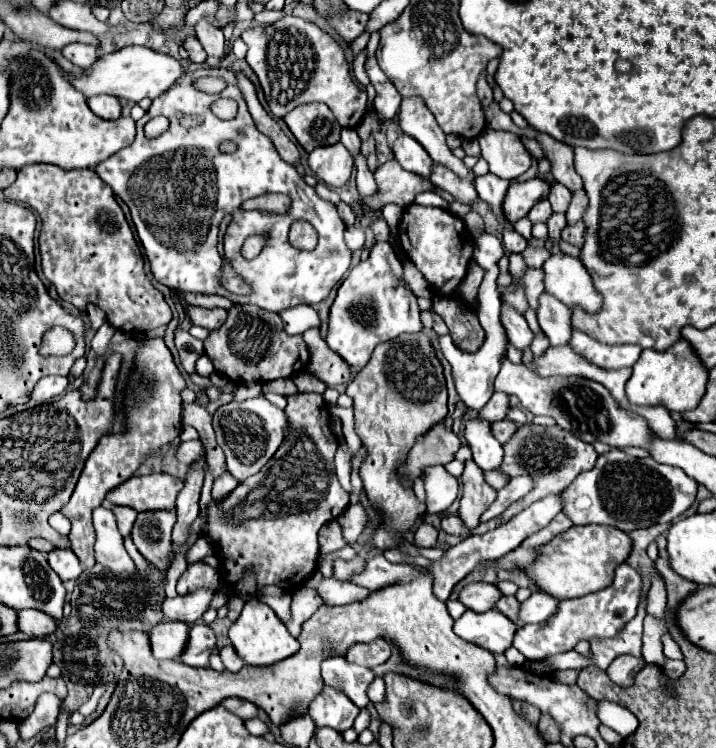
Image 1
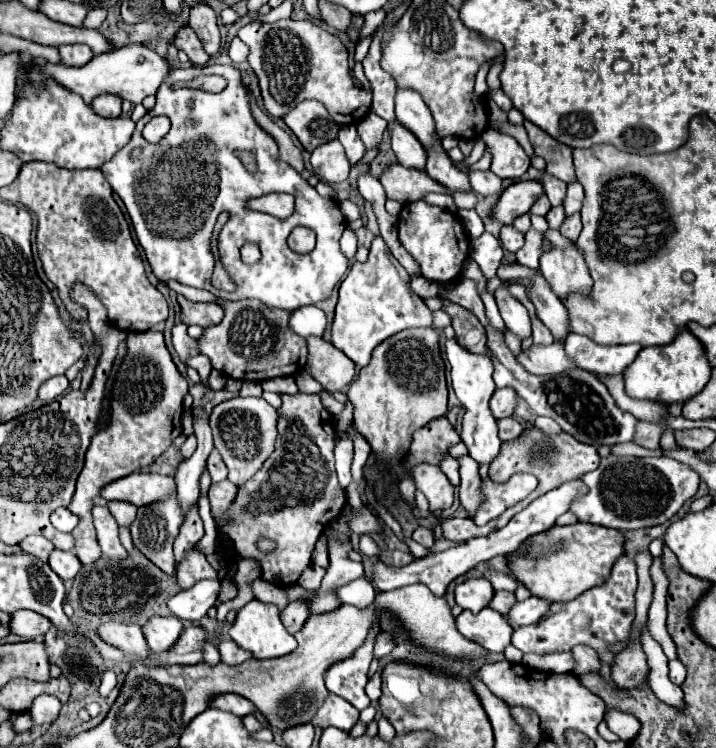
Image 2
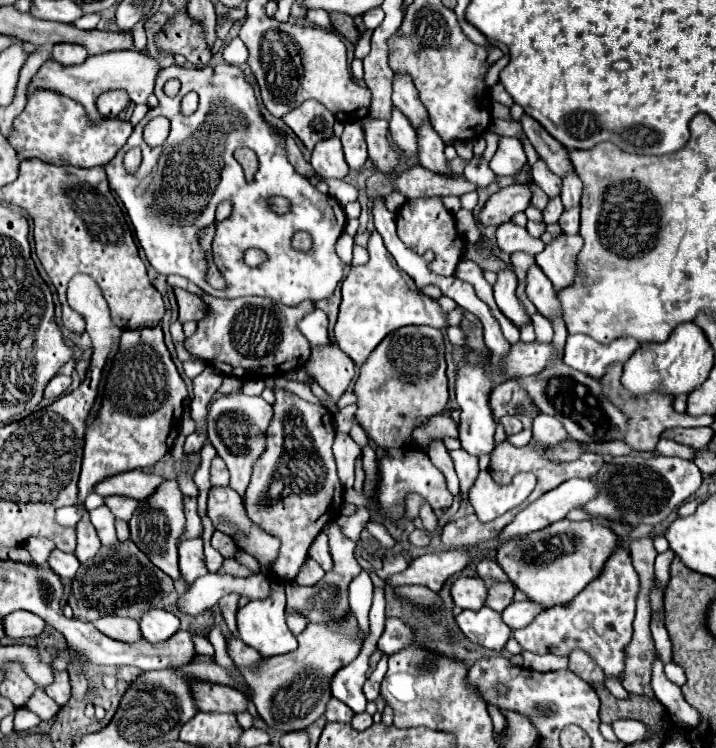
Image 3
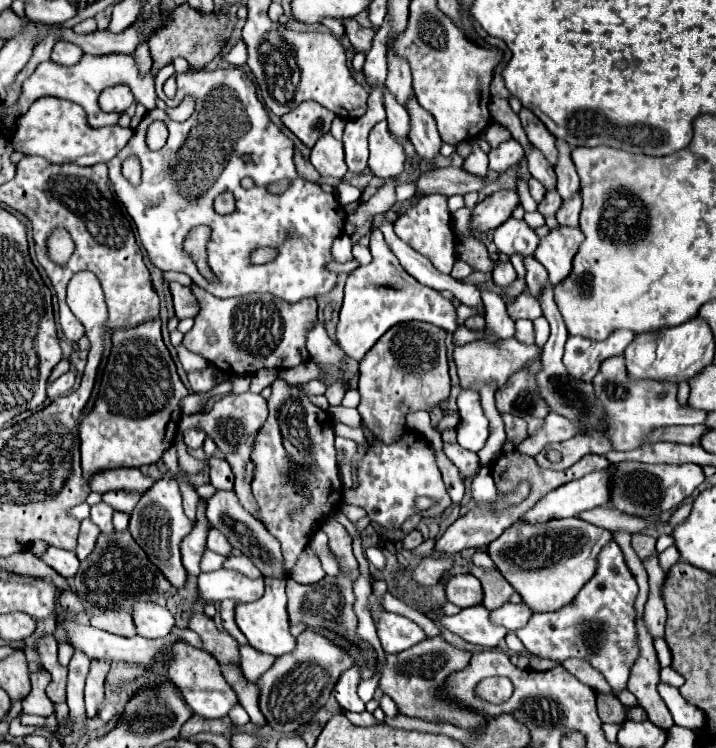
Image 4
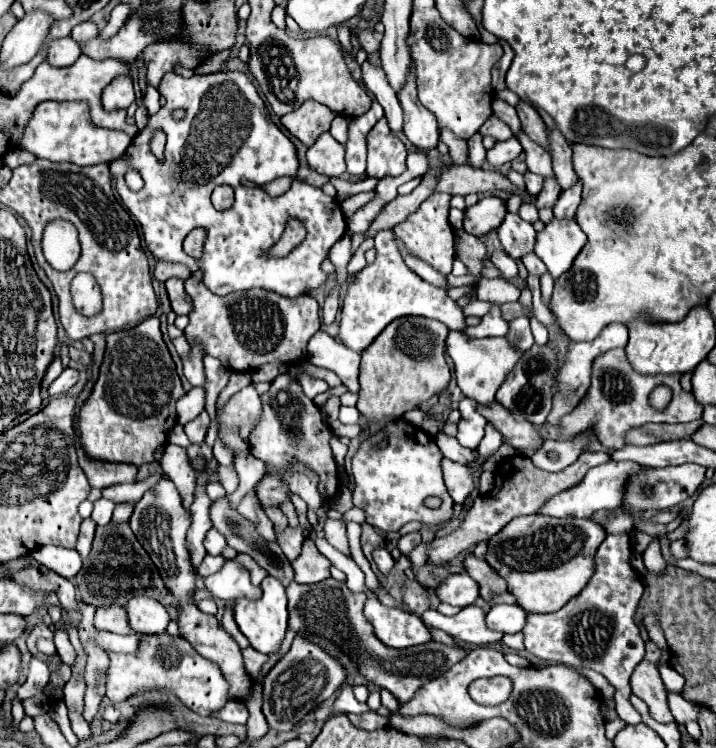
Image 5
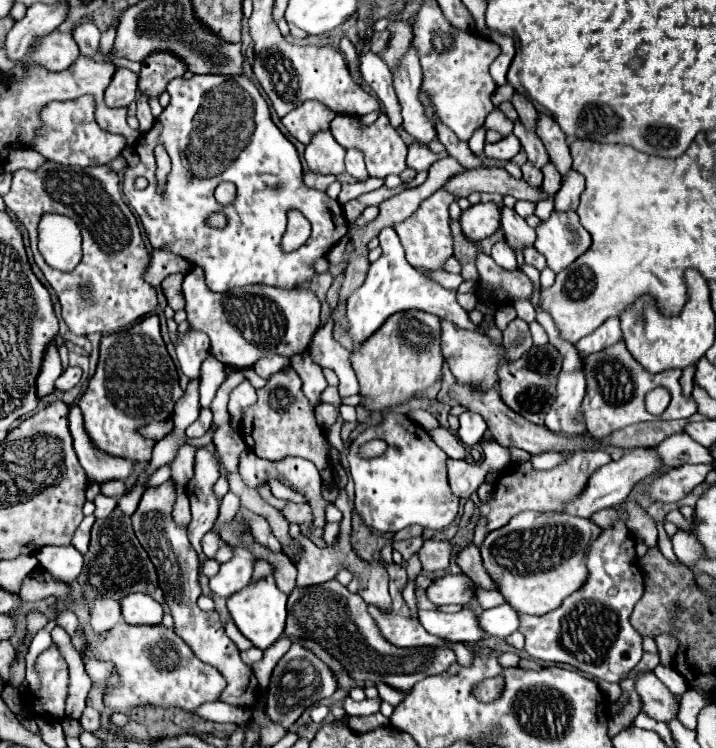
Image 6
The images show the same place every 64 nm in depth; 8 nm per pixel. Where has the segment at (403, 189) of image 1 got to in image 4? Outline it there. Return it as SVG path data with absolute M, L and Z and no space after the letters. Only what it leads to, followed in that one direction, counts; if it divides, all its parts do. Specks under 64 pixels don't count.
M434 168L420 174L416 180L416 192L440 192L444 196L478 192L484 186L482 178L476 178L462 168Z

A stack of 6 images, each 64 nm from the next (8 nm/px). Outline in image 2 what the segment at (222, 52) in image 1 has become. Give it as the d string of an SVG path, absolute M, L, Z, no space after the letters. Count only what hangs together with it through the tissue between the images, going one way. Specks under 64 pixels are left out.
M208 4L190 8L190 28L198 34L206 52L220 52L222 38L216 24L216 14Z

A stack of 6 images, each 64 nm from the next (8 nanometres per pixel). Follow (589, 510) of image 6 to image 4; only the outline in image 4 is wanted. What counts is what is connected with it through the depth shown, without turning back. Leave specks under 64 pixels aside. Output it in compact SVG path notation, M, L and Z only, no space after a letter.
M598 470L598 472L586 474L580 480L572 480L556 488L552 494L546 494L526 512L524 518L520 518L520 522L522 524L542 524L554 518L576 516L582 510L606 506L608 502L610 502L608 472Z

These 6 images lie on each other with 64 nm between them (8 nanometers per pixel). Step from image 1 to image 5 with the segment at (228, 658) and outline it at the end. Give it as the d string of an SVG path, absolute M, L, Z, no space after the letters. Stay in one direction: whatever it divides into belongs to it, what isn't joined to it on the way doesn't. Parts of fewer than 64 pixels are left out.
M248 646L246 650L242 650L242 654L244 654L244 666L246 666L248 676L250 676L254 682L258 682L260 670L262 670L262 666L268 662L268 656L256 652L256 650L250 648L250 646Z

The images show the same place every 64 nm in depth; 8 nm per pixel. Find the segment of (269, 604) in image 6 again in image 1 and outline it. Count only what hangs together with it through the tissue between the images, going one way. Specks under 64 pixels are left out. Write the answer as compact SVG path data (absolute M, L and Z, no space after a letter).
M252 598L244 604L244 610L240 614L240 618L232 624L230 628L230 640L232 640L232 646L236 648L238 656L244 660L246 666L258 666L258 668L264 668L264 666L272 666L280 660L286 660L288 656L296 654L300 644L294 636L290 636L288 628L278 620L278 616L274 614L272 608L268 608L264 602L260 602L258 598Z

